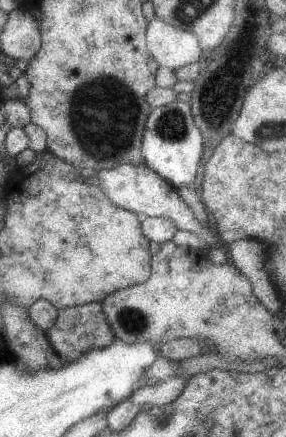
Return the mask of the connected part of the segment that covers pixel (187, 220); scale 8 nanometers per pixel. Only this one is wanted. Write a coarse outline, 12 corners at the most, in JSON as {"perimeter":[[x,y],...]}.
{"perimeter":[[146,165],[102,169],[99,187],[118,208],[171,220],[220,245],[177,189]]}

